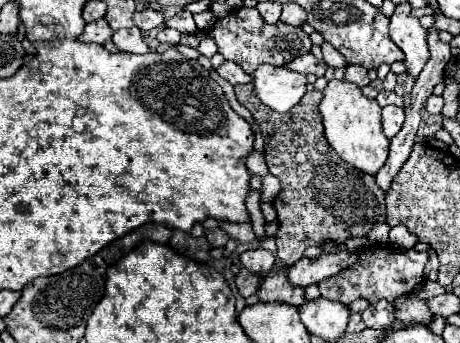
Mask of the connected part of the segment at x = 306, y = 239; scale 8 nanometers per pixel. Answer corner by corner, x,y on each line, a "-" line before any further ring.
251,84
235,86
235,96
255,116
265,138
265,164
281,180
281,192
273,206
279,220
277,256
285,266
293,266
309,246
323,240
345,242
349,236
367,236
375,224
385,222
385,192
375,184
375,176
343,164
327,144
317,110
323,98
319,90
305,92
301,102
285,114
263,106

